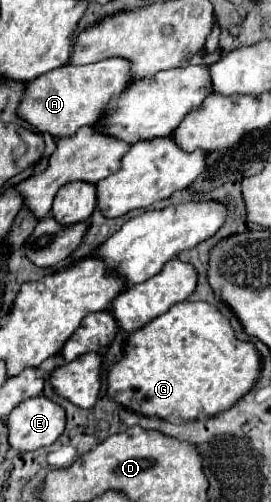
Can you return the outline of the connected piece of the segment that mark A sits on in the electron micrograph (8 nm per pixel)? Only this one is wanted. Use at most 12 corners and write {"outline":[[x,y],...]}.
{"outline":[[131,62],[65,64],[29,82],[17,112],[39,132],[97,124],[133,84]]}

